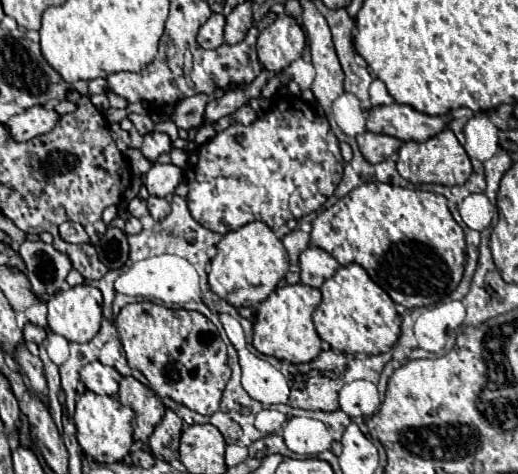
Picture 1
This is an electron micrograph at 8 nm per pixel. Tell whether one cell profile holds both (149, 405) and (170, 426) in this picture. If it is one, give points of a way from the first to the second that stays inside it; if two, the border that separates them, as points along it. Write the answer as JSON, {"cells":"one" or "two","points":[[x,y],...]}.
{"cells":"two","points":[[147,445],[149,437],[153,434],[155,427],[157,427],[157,425],[159,425],[159,423],[163,420],[166,408]]}

